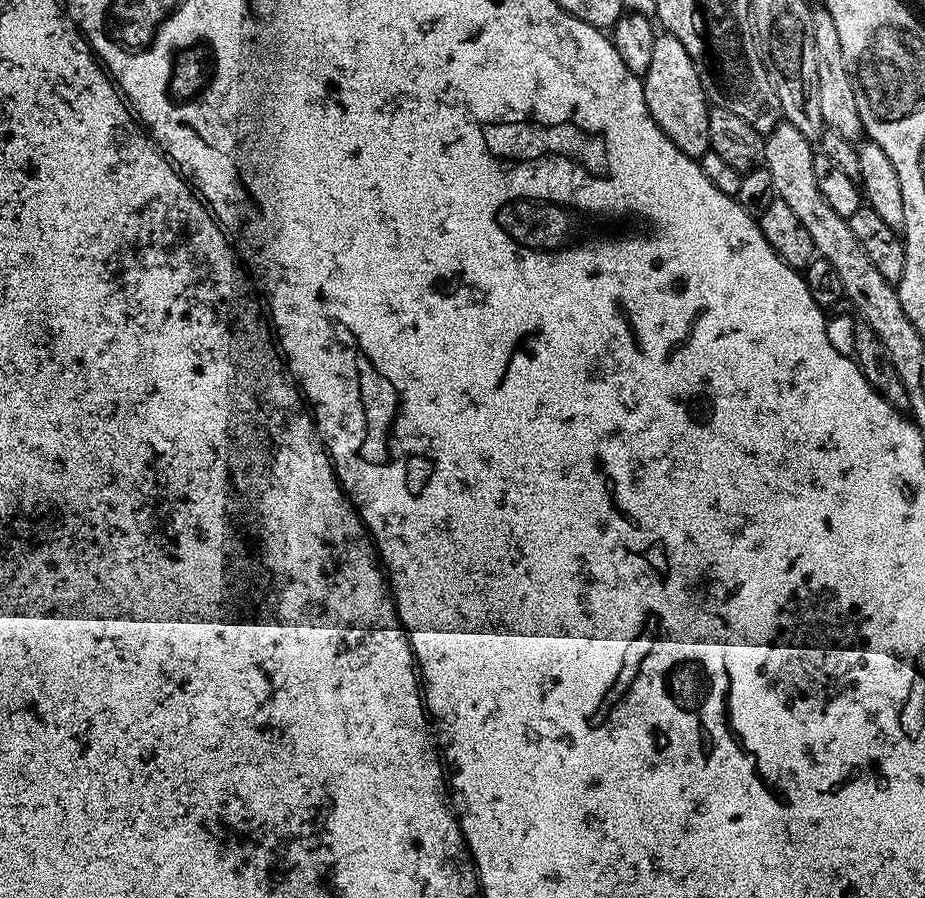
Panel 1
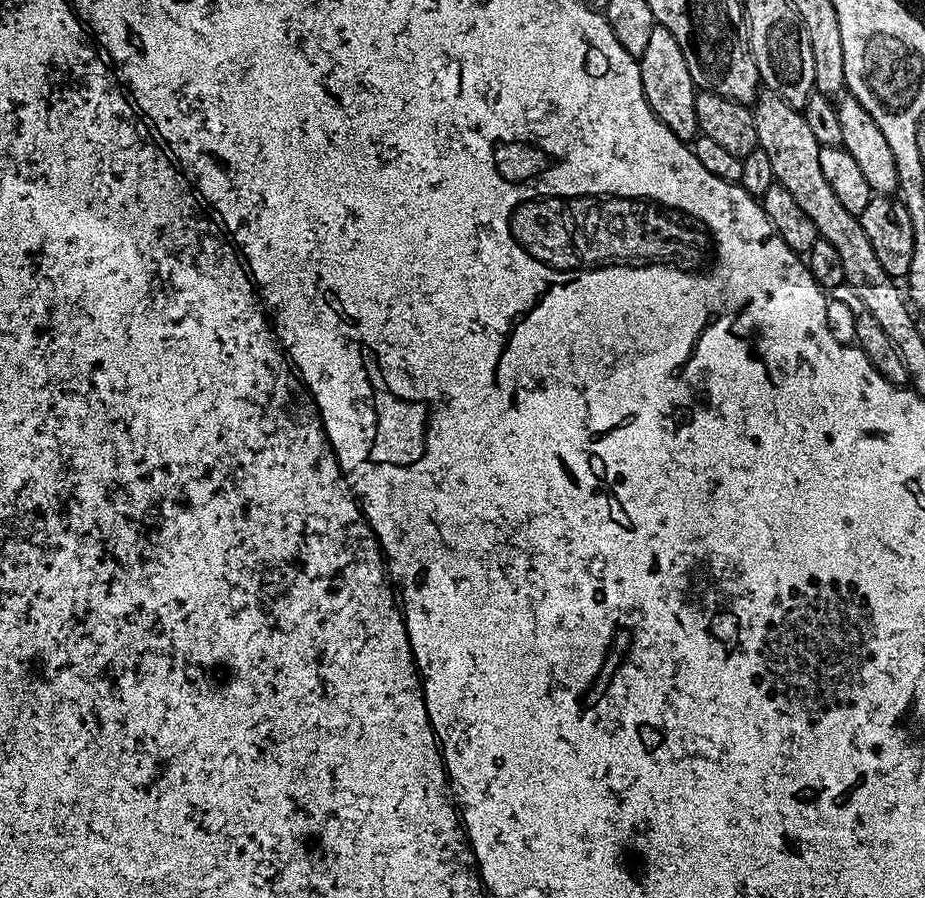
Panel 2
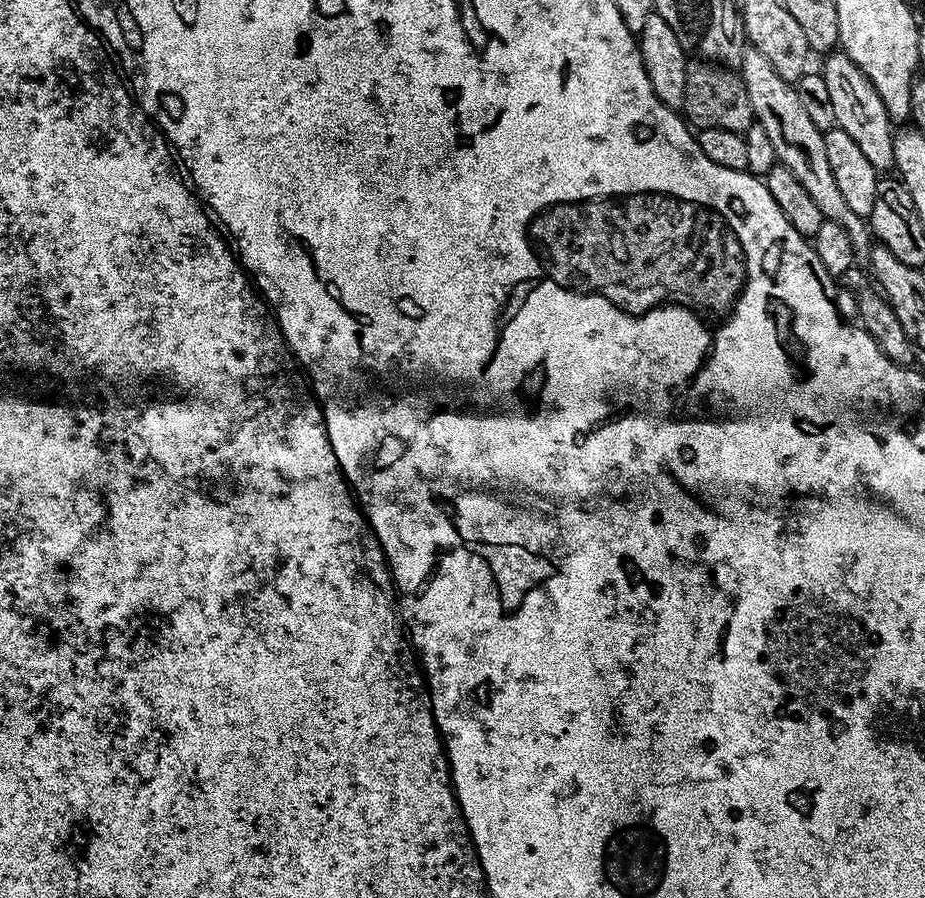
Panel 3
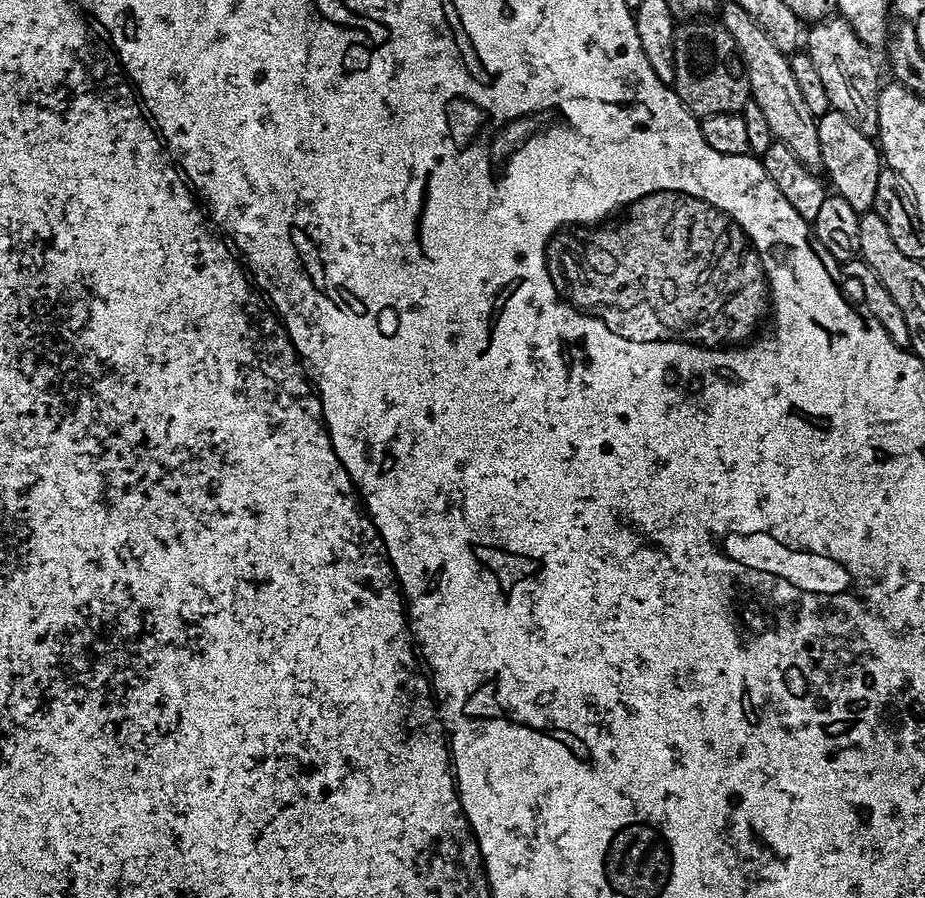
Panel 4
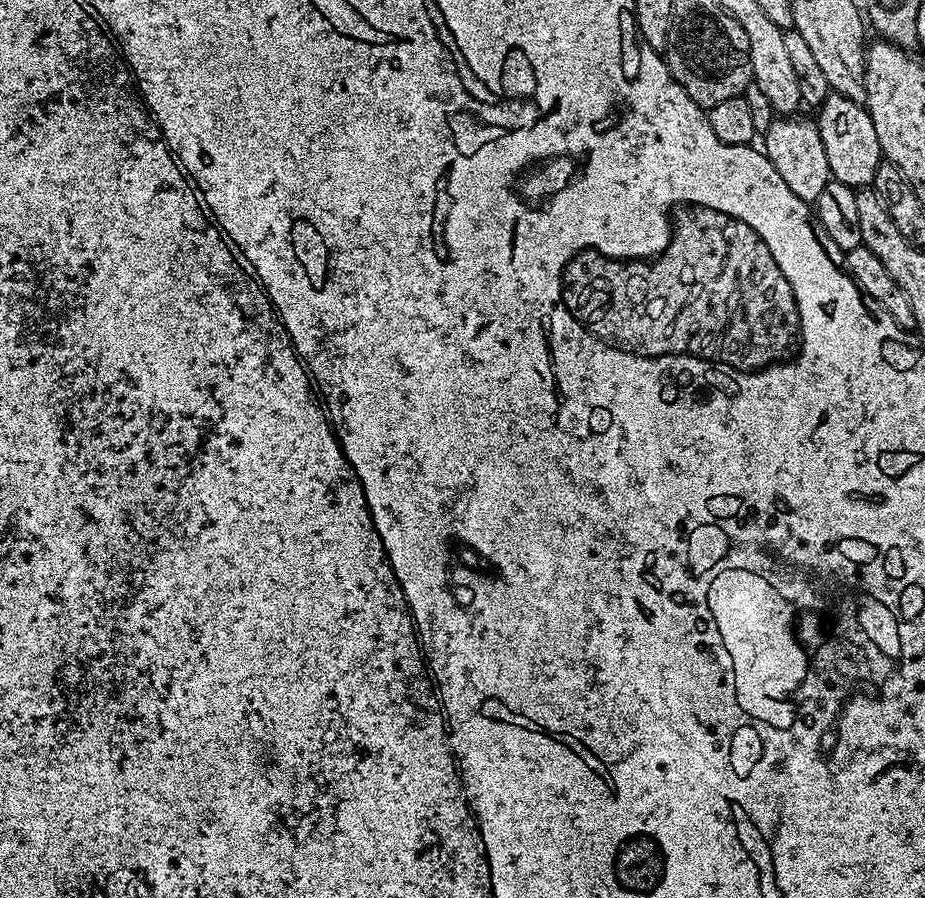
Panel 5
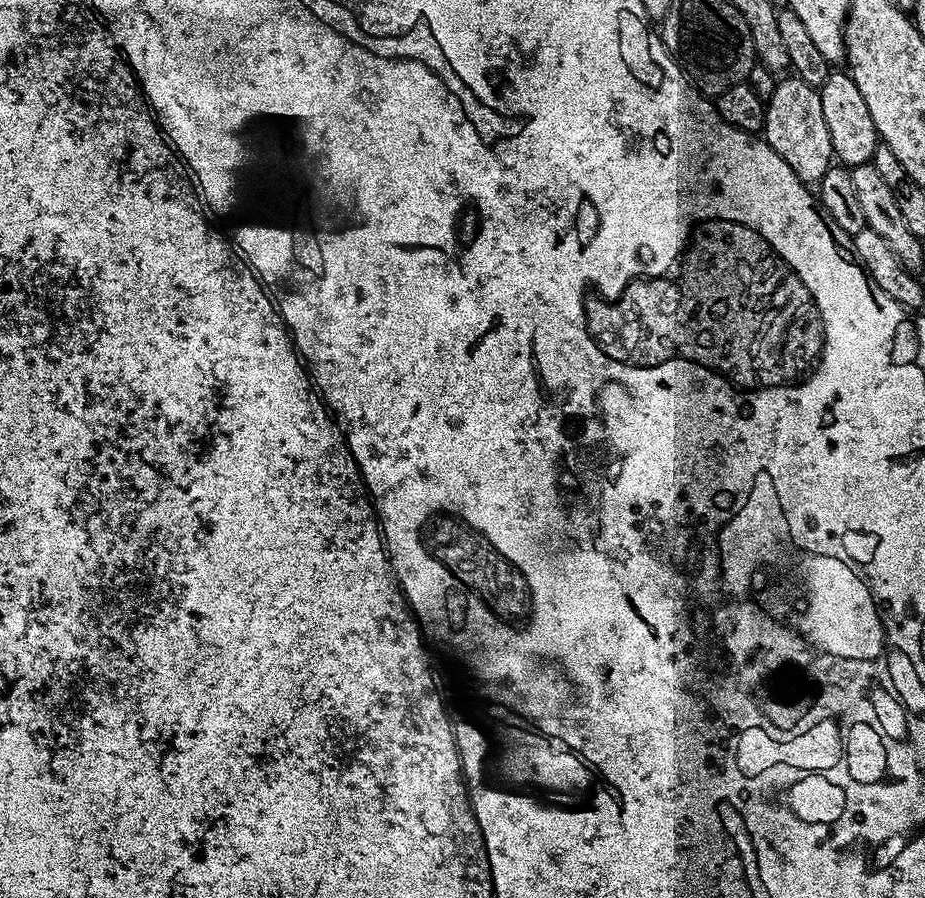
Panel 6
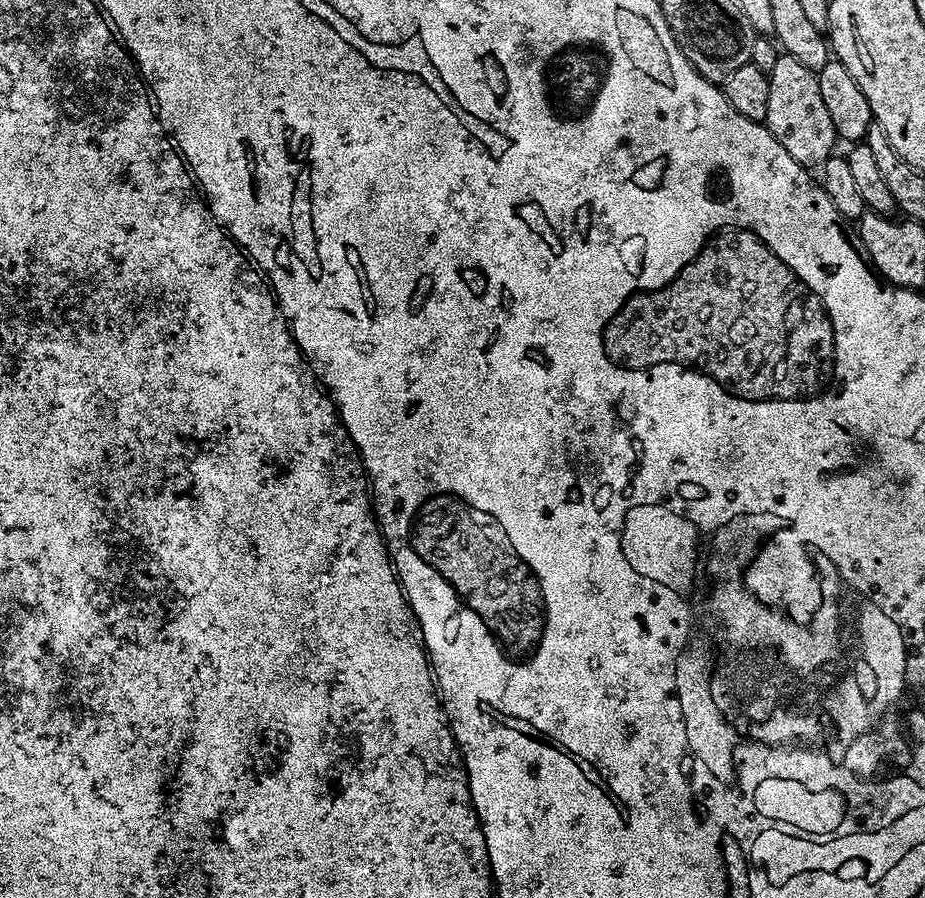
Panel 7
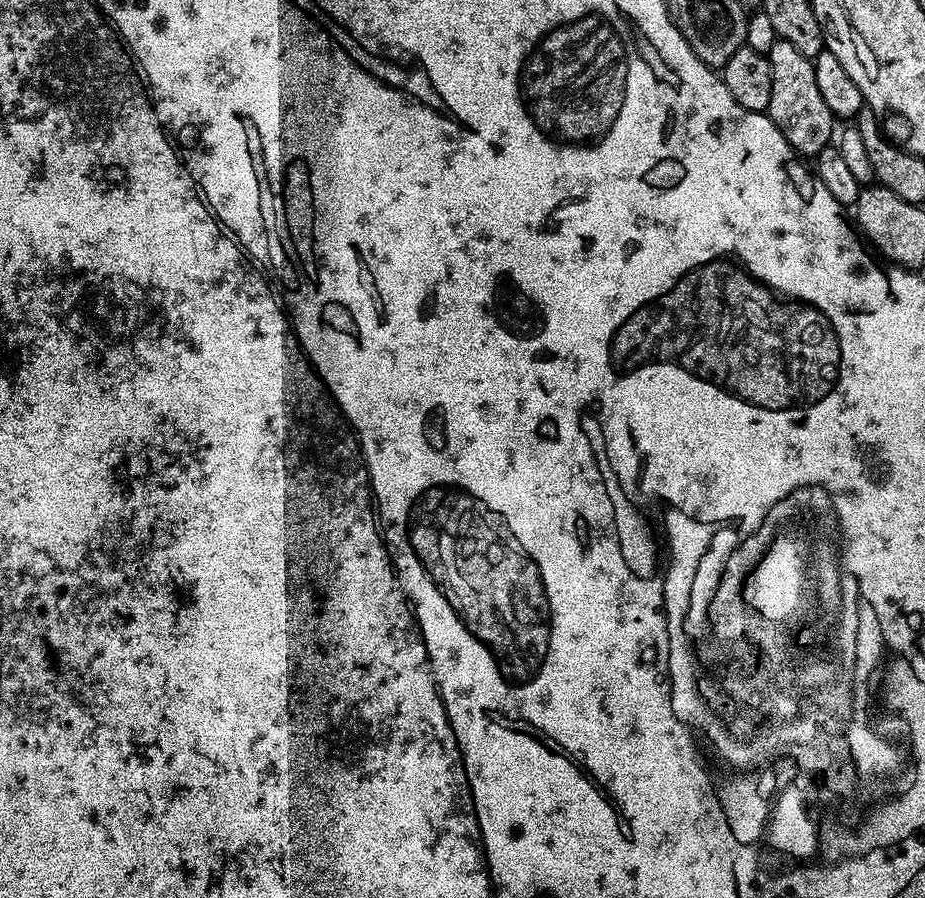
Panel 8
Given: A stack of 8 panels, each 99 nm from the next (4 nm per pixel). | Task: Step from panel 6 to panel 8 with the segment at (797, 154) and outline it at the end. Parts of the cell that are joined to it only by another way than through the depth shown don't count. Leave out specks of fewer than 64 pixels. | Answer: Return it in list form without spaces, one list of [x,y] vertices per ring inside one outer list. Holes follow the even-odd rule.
[[[777,39],[775,46],[766,55],[770,62],[770,71],[774,74],[768,117],[774,122],[774,126],[778,126],[778,130],[782,130],[782,138],[790,142],[795,152],[799,152],[804,158],[814,158],[834,140],[834,117],[830,106],[826,106],[826,101],[818,91],[818,81],[814,78],[814,63],[809,56],[790,46],[790,42],[781,39]]]

